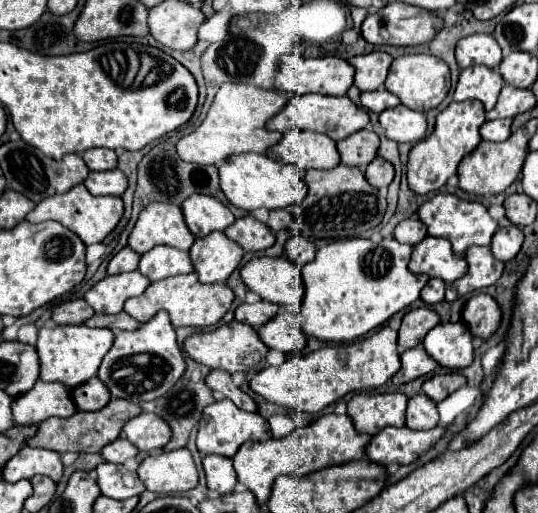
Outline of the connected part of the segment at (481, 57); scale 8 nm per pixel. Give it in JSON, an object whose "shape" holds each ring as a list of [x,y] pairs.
{"shape":[[[472,34],[456,44],[456,60],[460,68],[474,64],[484,64],[488,68],[494,68],[502,60],[502,50],[498,42],[494,42],[492,34]]]}

